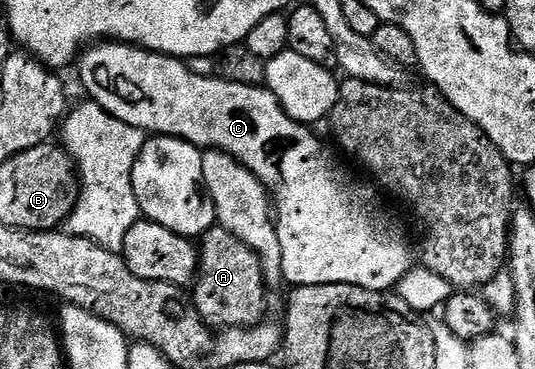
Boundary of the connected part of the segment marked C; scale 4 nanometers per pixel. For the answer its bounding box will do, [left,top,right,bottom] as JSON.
[79,43,415,293]

